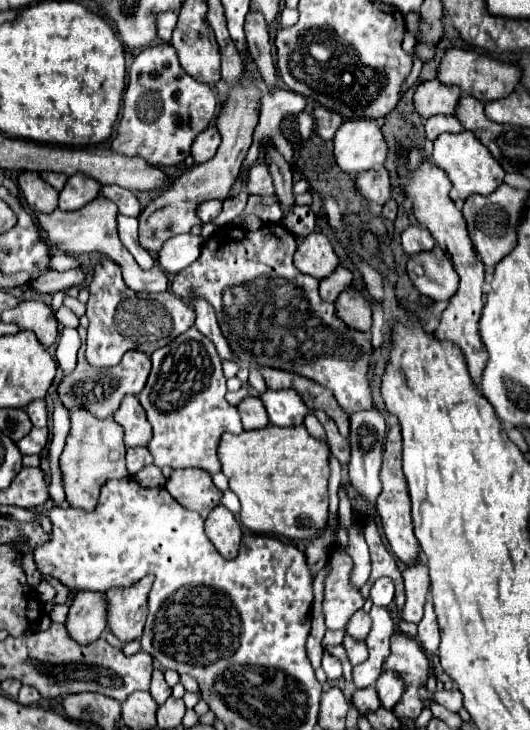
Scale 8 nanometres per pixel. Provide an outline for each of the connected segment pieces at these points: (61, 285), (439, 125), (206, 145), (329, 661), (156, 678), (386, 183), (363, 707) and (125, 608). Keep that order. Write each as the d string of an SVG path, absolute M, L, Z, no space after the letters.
M74 268L66 272L46 272L36 280L32 280L32 284L28 284L28 290L34 294L54 294L56 290L66 290L82 284L84 284L84 272Z
M432 116L424 122L428 140L436 140L444 132L462 132L462 124L456 116Z
M212 124L212 126L208 126L208 130L204 130L204 132L194 140L194 144L192 144L192 158L194 158L194 162L196 162L196 164L202 164L202 162L210 160L210 158L216 154L218 146L220 146L220 132L218 132L218 128Z
M324 652L324 656L322 656L322 668L324 668L328 680L336 680L336 678L342 676L342 664L340 664L340 660L336 656L328 654L328 652Z
M154 670L154 674L152 674L150 694L152 694L152 698L156 700L156 704L164 704L164 702L168 700L168 696L172 694L172 690L170 690L170 686L166 684L164 674L162 674L160 670Z
M378 168L378 170L368 170L362 172L356 178L356 188L358 192L378 204L386 204L392 196L392 186L390 186L390 174L386 168Z
M362 688L354 692L354 704L360 712L374 712L380 708L380 698L374 688Z
M152 576L136 582L132 588L112 588L106 592L108 628L122 642L138 640L142 636L144 620L148 614L148 592Z

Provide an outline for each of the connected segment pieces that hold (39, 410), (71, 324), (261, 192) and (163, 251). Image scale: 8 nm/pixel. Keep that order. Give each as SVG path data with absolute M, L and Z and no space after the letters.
M36 400L36 402L30 402L28 408L26 408L32 424L36 428L44 428L46 426L46 418L48 418L48 412L46 412L46 402L44 400Z
M59 308L56 312L56 319L64 327L77 329L79 326L79 318L68 308Z
M264 162L250 166L250 170L248 170L248 192L258 194L258 196L272 196L274 194L272 176L270 176L268 166Z
M192 234L172 236L158 250L156 260L166 274L178 274L200 256L202 242L204 242L202 236L192 236Z

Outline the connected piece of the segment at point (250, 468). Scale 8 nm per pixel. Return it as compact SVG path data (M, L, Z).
M270 424L262 430L244 430L238 436L224 434L218 442L218 458L222 462L222 472L230 480L230 490L240 500L240 522L248 530L256 534L280 538L286 536L288 540L308 542L316 538L320 528L324 528L324 520L328 520L328 444L312 440L304 426L276 428Z

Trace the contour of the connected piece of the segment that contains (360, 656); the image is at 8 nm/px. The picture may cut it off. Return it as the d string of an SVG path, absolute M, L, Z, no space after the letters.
M346 634L346 638L344 638L344 648L346 648L348 660L350 660L352 666L358 666L358 664L362 664L362 662L368 658L366 644L364 644L364 642L354 642L348 634Z

